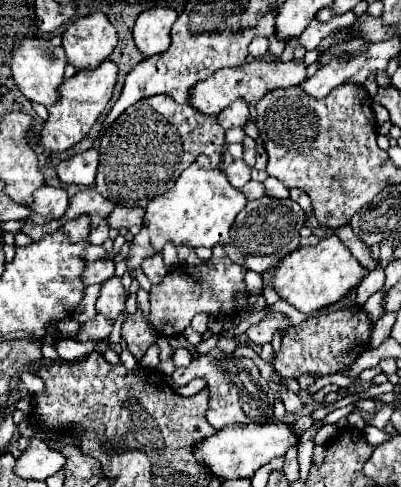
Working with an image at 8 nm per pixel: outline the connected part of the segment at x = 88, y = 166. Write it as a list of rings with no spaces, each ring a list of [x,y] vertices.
[[[88,149],[58,165],[58,177],[66,185],[92,185],[98,167],[98,151]]]

